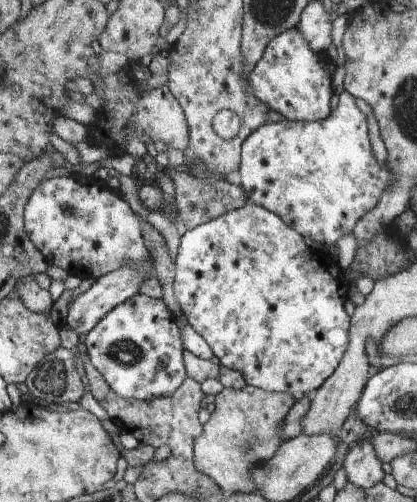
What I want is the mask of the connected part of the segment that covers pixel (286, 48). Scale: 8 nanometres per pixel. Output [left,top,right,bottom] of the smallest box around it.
[248,26,334,121]

